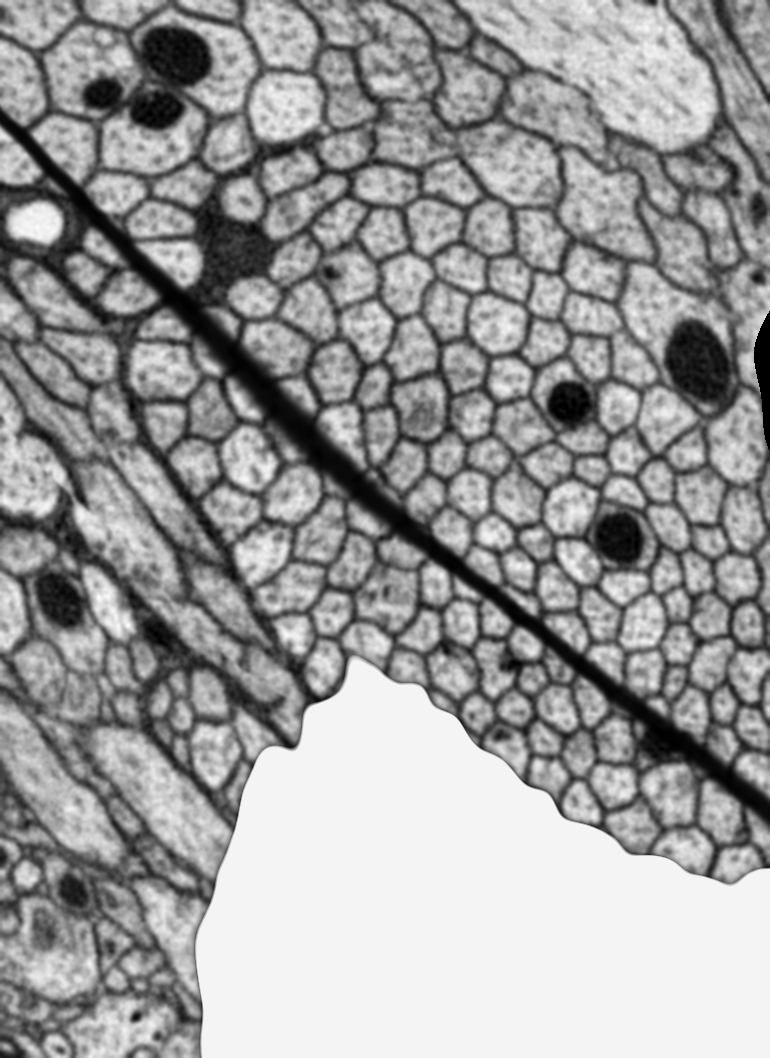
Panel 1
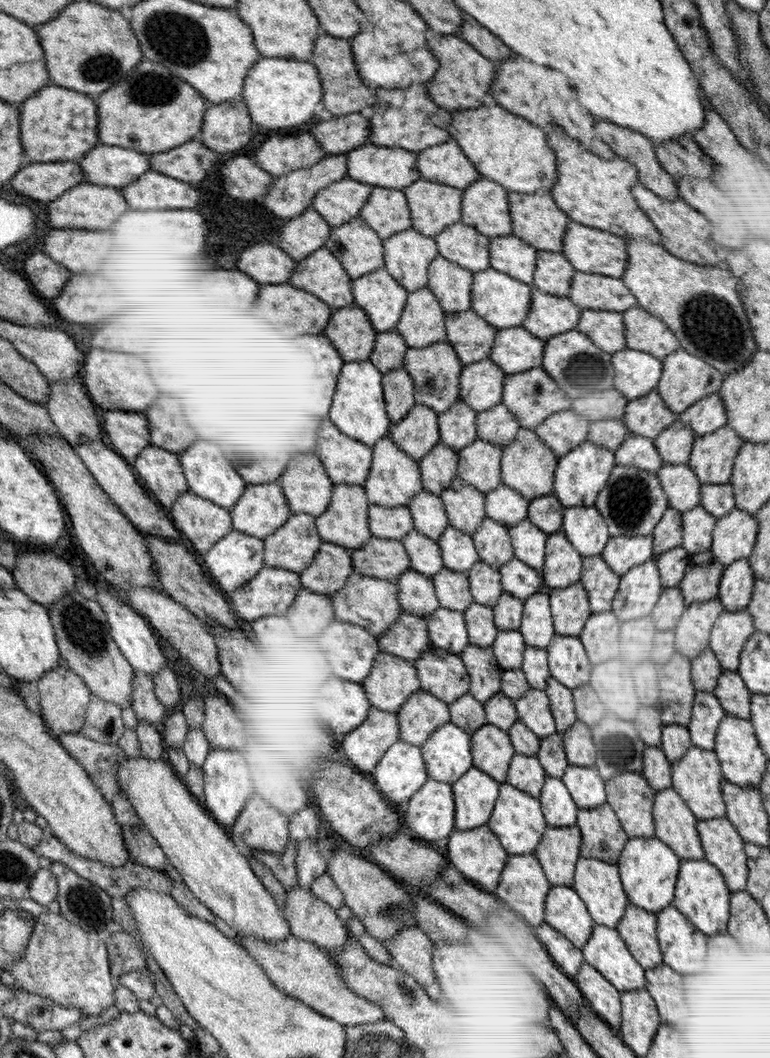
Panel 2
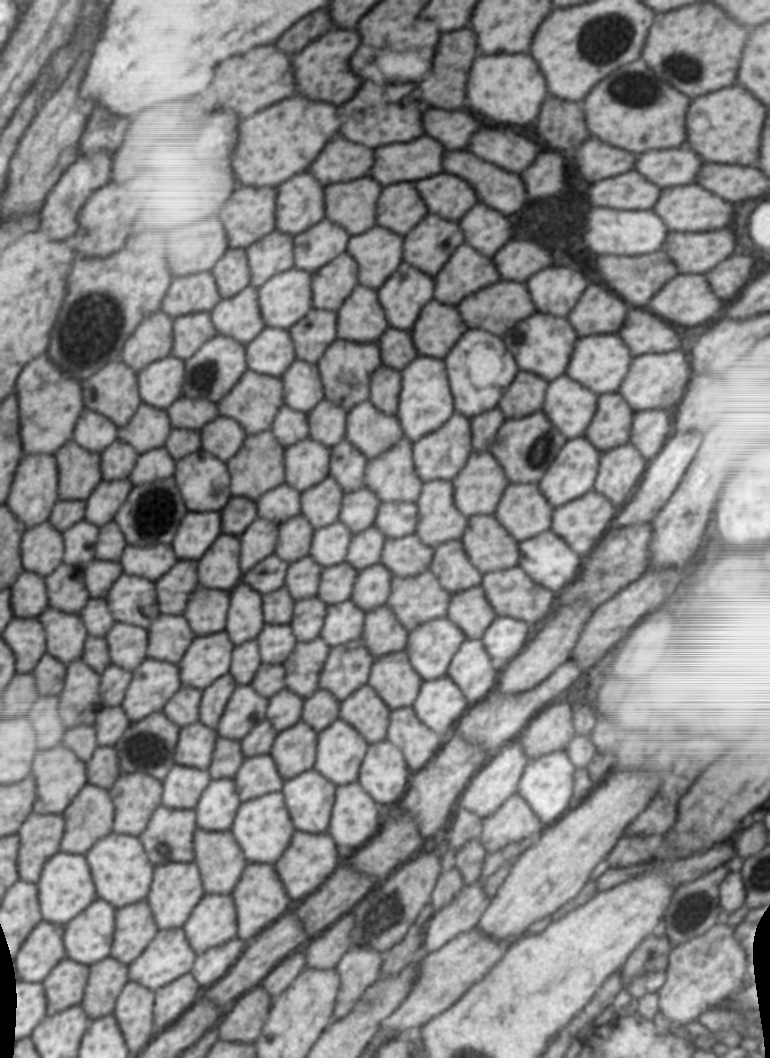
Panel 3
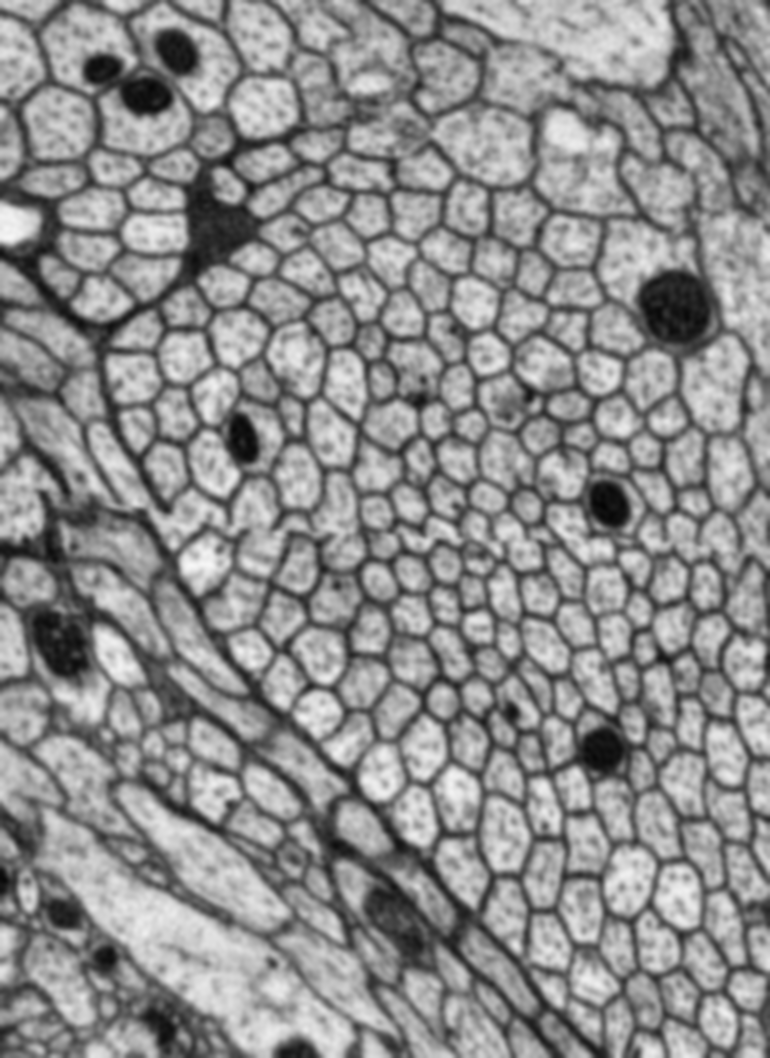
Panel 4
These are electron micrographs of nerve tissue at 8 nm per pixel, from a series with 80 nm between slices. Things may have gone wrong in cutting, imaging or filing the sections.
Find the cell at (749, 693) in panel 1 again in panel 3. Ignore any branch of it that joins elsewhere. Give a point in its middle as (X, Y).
(26, 637)

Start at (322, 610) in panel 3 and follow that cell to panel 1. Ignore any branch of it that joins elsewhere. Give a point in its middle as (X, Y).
(495, 617)

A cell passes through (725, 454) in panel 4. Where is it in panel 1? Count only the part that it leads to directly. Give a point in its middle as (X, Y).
(741, 517)

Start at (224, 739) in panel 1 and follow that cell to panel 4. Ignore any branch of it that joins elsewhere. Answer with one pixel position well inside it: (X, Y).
(212, 792)

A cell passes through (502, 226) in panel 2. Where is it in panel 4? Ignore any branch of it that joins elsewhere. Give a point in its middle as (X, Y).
(465, 209)

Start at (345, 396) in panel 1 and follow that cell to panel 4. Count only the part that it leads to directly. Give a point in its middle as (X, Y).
(331, 318)

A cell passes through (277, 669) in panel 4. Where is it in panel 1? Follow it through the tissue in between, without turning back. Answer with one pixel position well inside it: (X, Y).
(324, 666)

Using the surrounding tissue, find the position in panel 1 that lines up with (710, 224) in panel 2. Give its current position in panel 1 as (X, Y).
(701, 234)

